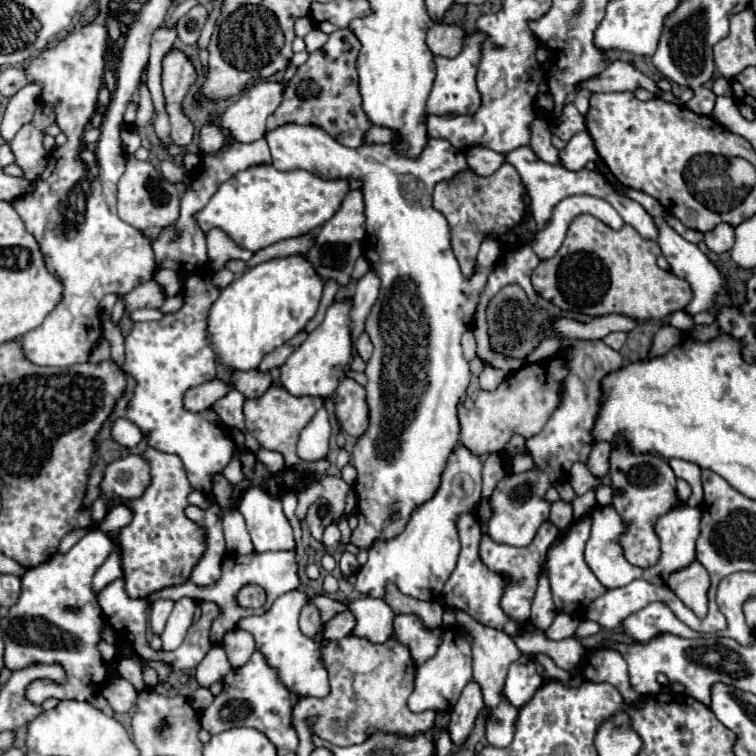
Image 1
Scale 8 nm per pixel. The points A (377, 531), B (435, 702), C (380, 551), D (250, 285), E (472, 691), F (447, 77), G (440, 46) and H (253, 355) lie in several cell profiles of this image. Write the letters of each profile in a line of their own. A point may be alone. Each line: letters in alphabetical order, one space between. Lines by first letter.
A
B
C
D H
E
F
G

